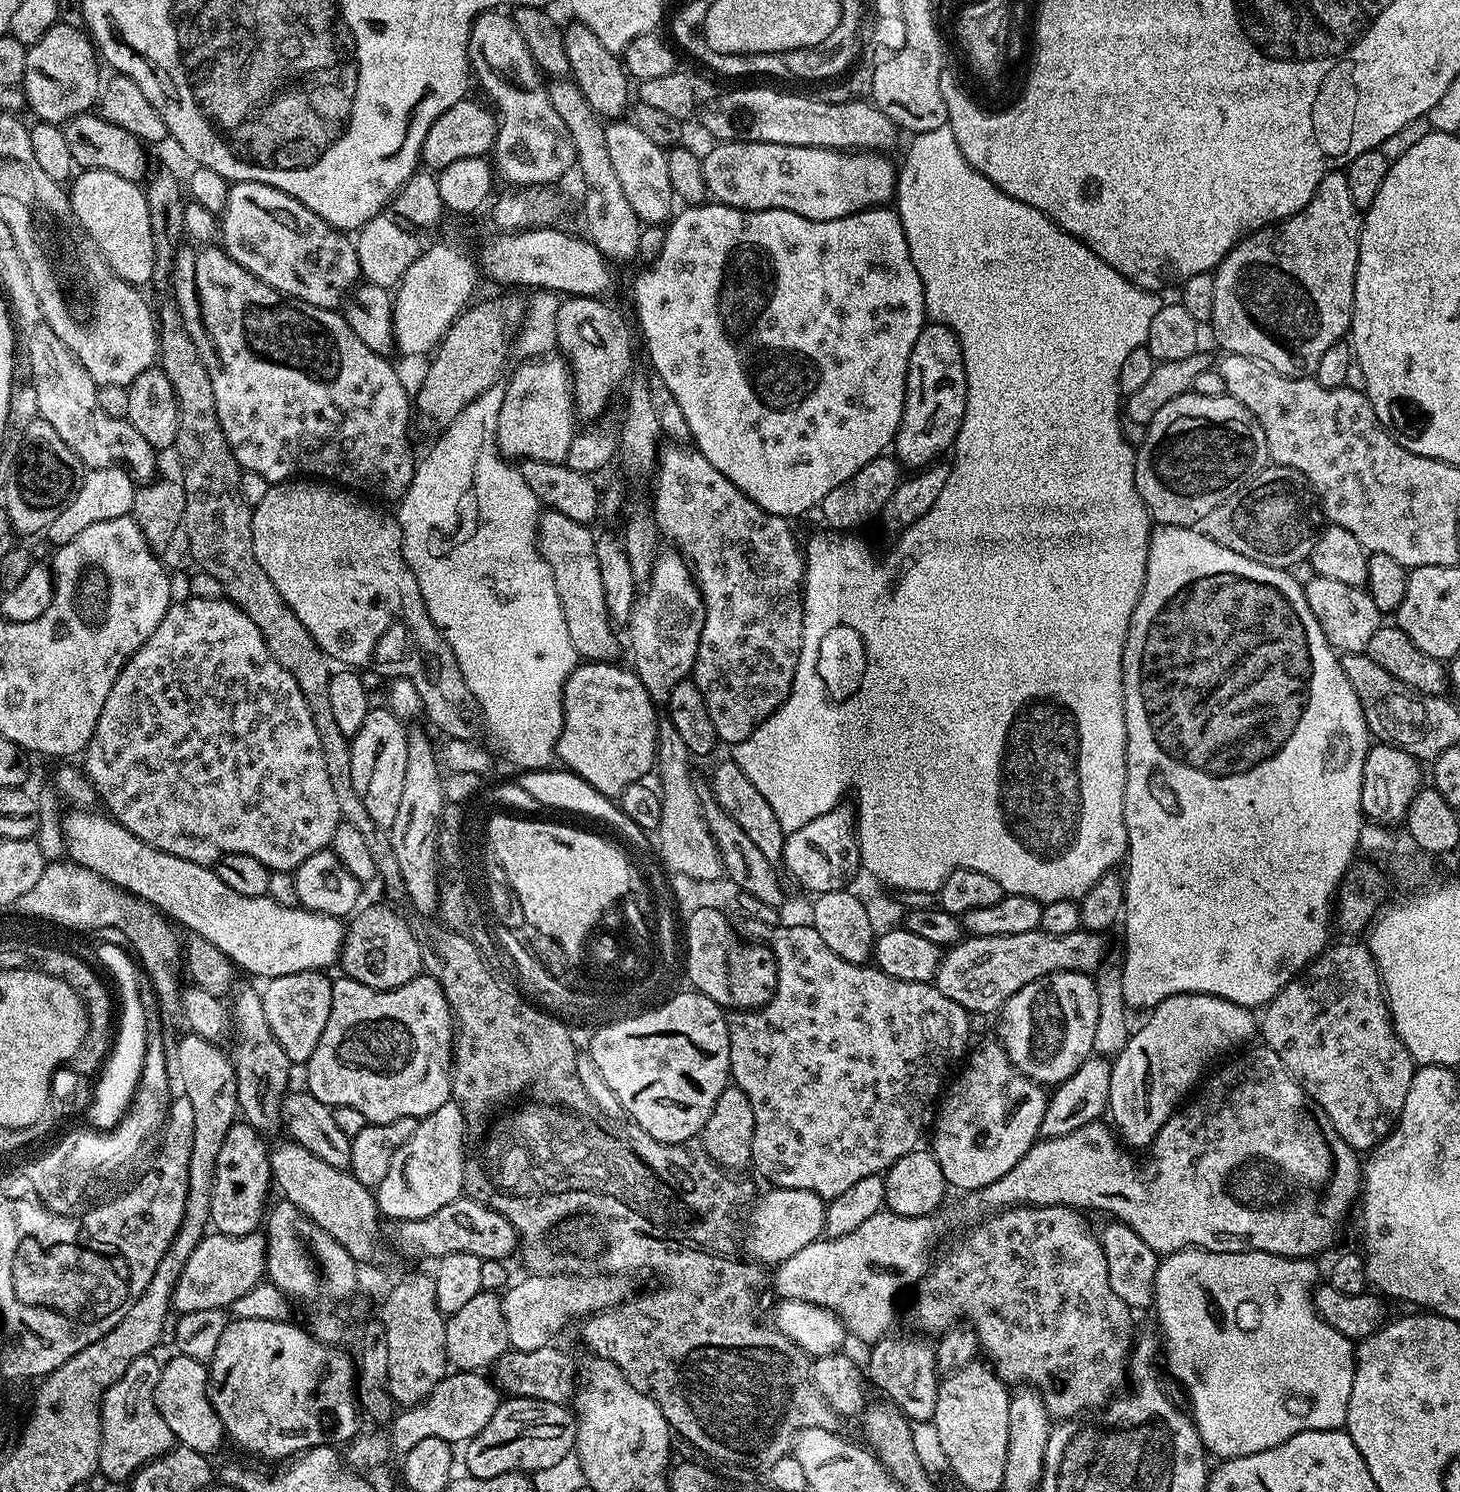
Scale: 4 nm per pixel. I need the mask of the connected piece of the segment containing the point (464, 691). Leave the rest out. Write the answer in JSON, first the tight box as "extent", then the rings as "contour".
{"extent":[252,478,482,741],"contour":[[[296,478],[291,482],[273,484],[269,487],[266,498],[262,498],[262,502],[258,502],[258,506],[252,509],[254,558],[258,562],[258,566],[262,566],[262,570],[266,570],[266,578],[270,578],[270,582],[274,582],[274,586],[278,586],[278,594],[282,594],[282,598],[286,598],[290,610],[294,610],[294,614],[298,614],[298,622],[302,622],[302,626],[306,626],[306,630],[310,630],[314,642],[324,651],[329,661],[336,664],[338,662],[340,664],[337,665],[347,666],[352,670],[376,672],[381,678],[399,678],[410,681],[420,699],[422,712],[428,715],[429,722],[438,731],[445,732],[443,735],[447,739],[475,741],[479,737],[479,732],[480,735],[482,732],[480,703],[474,698],[470,686],[466,686],[464,675],[458,666],[458,658],[454,658],[454,650],[446,642],[446,638],[438,630],[438,626],[434,626],[434,622],[428,617],[422,590],[418,590],[418,578],[414,578],[404,557],[404,539],[400,533],[400,524],[391,511],[383,512],[382,509],[375,508],[375,506],[380,507],[343,487],[333,486],[328,482],[309,482],[304,478]]]}

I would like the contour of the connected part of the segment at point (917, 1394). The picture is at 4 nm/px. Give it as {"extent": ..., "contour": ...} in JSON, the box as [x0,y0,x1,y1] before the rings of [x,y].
{"extent":[866,1334,940,1425],"contour":[[[887,1334],[871,1345],[866,1364],[866,1376],[881,1392],[883,1399],[897,1409],[909,1421],[927,1425],[934,1418],[934,1406],[938,1402],[940,1380],[936,1371],[936,1349],[920,1334],[894,1336]]]}

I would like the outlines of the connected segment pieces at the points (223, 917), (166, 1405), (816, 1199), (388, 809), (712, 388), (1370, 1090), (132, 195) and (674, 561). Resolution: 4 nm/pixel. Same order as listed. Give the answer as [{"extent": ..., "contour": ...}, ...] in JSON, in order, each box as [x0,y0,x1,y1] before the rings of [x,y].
[{"extent":[64,810,346,978],"contour":[[[72,810],[72,813],[64,820],[64,844],[68,847],[69,853],[67,852],[67,855],[70,857],[72,863],[81,864],[83,868],[88,868],[92,872],[97,872],[103,880],[109,880],[115,888],[120,888],[123,892],[128,892],[132,896],[137,896],[138,899],[146,901],[147,904],[153,904],[153,906],[159,908],[165,916],[175,921],[181,929],[183,929],[182,927],[189,928],[187,931],[191,933],[191,935],[206,938],[206,942],[214,942],[214,946],[218,946],[218,950],[222,950],[222,954],[229,956],[233,964],[236,965],[241,973],[249,972],[252,976],[271,978],[273,976],[285,976],[286,974],[298,974],[299,972],[328,970],[331,964],[335,965],[337,961],[339,961],[346,931],[341,917],[327,916],[321,912],[310,912],[306,908],[293,906],[291,904],[279,904],[278,902],[274,902],[269,895],[250,898],[246,894],[237,894],[235,890],[230,890],[230,886],[226,886],[226,882],[222,882],[222,878],[218,878],[218,874],[209,867],[209,865],[190,862],[186,858],[178,858],[174,854],[166,854],[162,850],[158,850],[154,846],[142,842],[142,838],[130,834],[130,830],[126,830],[126,826],[122,826],[117,820],[113,820],[111,815],[105,814],[103,811],[100,811],[101,813],[92,811],[96,810]]]},{"extent":[156,1354,226,1458],"contour":[[[181,1354],[174,1356],[169,1364],[165,1363],[160,1369],[156,1387],[158,1414],[166,1418],[166,1426],[170,1426],[170,1430],[183,1447],[209,1458],[215,1457],[215,1452],[226,1444],[226,1437],[222,1422],[212,1405],[212,1399],[208,1396],[209,1369],[205,1361],[195,1360]]]},{"extent":[746,1186,826,1266],"contour":[[[775,1186],[769,1187],[767,1190],[769,1192],[762,1198],[760,1196],[747,1213],[749,1216],[746,1252],[749,1252],[747,1255],[753,1261],[761,1260],[764,1264],[775,1266],[786,1258],[790,1258],[790,1254],[798,1254],[798,1250],[802,1250],[802,1246],[810,1246],[810,1242],[824,1236],[826,1202],[821,1196],[810,1190],[794,1190]]]},{"extent":[350,706,409,830],"contour":[[[387,706],[369,707],[366,719],[358,734],[351,736],[350,763],[351,777],[358,797],[362,800],[370,818],[386,830],[394,826],[394,817],[398,814],[398,805],[402,798],[402,785],[406,778],[406,746],[409,729],[404,728],[405,721],[395,716]]]},{"extent":[632,202,926,518],"contour":[[[719,202],[693,204],[683,210],[685,212],[677,211],[671,217],[664,233],[662,250],[658,253],[656,259],[647,265],[648,269],[645,272],[637,274],[636,281],[632,284],[632,304],[636,307],[636,320],[640,323],[640,332],[644,335],[645,346],[648,347],[648,356],[652,359],[651,371],[660,376],[662,382],[666,382],[666,390],[670,390],[670,394],[674,394],[674,402],[678,402],[678,406],[682,409],[682,414],[686,418],[688,436],[690,440],[693,440],[691,443],[694,445],[695,451],[702,453],[706,462],[710,462],[710,466],[714,466],[714,470],[718,470],[718,474],[726,474],[726,478],[730,478],[730,482],[734,482],[734,486],[738,486],[738,490],[745,492],[759,508],[770,514],[793,518],[792,516],[800,516],[803,512],[810,511],[811,508],[813,511],[822,502],[822,498],[826,498],[826,494],[830,494],[830,490],[834,490],[834,486],[846,482],[846,478],[850,478],[850,474],[858,474],[858,470],[862,470],[862,466],[866,466],[866,462],[885,455],[893,447],[896,431],[902,422],[902,410],[906,402],[906,370],[910,362],[910,350],[914,350],[914,342],[918,342],[918,334],[923,330],[926,323],[926,313],[922,278],[918,278],[918,270],[914,270],[914,262],[910,258],[910,246],[906,242],[900,213],[891,207],[881,206],[879,208],[867,208],[861,212],[833,220],[811,220],[786,210],[771,208],[761,212],[750,212],[743,208],[731,208],[729,204]]]},{"extent":[1258,943,1418,1154],"contour":[[[1363,943],[1340,944],[1337,948],[1335,946],[1325,948],[1300,975],[1294,977],[1266,1005],[1262,1015],[1258,1020],[1258,1032],[1261,1037],[1264,1035],[1263,1043],[1270,1050],[1274,1050],[1274,1054],[1278,1054],[1278,1058],[1282,1058],[1282,1066],[1286,1066],[1286,1070],[1302,1086],[1302,1090],[1308,1095],[1308,1099],[1312,1101],[1313,1105],[1324,1111],[1330,1126],[1334,1126],[1334,1130],[1340,1135],[1342,1142],[1346,1142],[1350,1147],[1356,1149],[1357,1153],[1364,1154],[1375,1148],[1377,1144],[1380,1144],[1392,1133],[1396,1123],[1400,1120],[1402,1106],[1406,1106],[1406,1094],[1410,1094],[1410,1082],[1418,1065],[1413,1060],[1410,1050],[1406,1050],[1406,1046],[1398,1038],[1396,1028],[1392,1024],[1392,1013],[1388,1010],[1388,1001],[1384,995],[1384,985],[1380,982],[1380,971],[1376,969],[1376,962],[1372,958],[1372,953]]]},{"extent":[70,170,156,285],"contour":[[[84,170],[71,181],[70,195],[76,221],[98,246],[112,273],[127,284],[151,285],[156,259],[144,188],[137,181],[118,178],[118,174],[106,170]]]},{"extent":[626,551,704,702],"contour":[[[661,551],[656,557],[652,565],[651,576],[644,586],[646,591],[643,589],[637,595],[626,625],[634,658],[633,669],[643,685],[646,686],[653,701],[656,702],[667,701],[669,690],[677,682],[687,679],[695,669],[697,646],[701,640],[702,626],[704,625],[704,600],[701,598],[695,577],[683,555],[679,551],[671,551]]]}]

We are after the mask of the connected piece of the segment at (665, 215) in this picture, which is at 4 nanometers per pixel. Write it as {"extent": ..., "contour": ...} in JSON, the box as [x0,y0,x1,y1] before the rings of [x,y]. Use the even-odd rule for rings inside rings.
{"extent":[605,118,674,225],"contour":[[[616,118],[605,123],[606,146],[610,150],[610,162],[622,182],[622,190],[634,210],[634,214],[645,225],[663,225],[673,215],[674,193],[670,186],[668,152],[654,146],[650,138],[642,135],[642,130],[624,118]]]}

